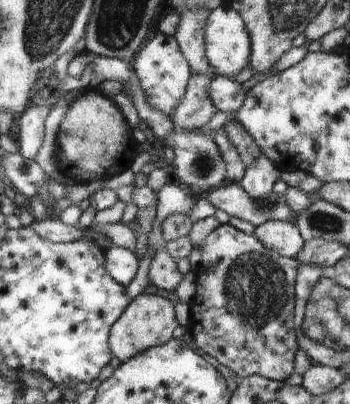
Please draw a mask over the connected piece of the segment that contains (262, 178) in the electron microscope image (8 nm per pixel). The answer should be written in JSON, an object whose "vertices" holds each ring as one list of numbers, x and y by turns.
{"vertices":[[261,155,255,164,247,167,239,185,251,200,266,201,281,174,267,157]]}

